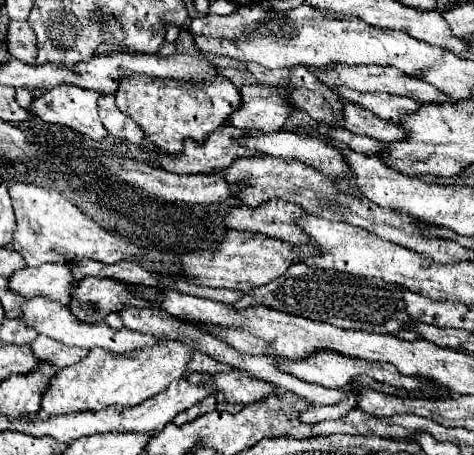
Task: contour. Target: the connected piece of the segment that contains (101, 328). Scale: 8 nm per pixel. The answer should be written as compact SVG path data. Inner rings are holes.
M33 297L29 301L23 303L23 317L21 317L27 325L35 327L39 333L51 337L51 339L57 339L65 345L73 345L73 347L85 347L85 349L105 349L105 351L113 351L113 353L129 353L133 349L141 349L141 347L151 347L151 345L157 345L161 343L163 339L155 337L155 335L143 335L143 333L137 333L137 331L131 331L127 327L123 329L111 329L103 319L101 321L95 321L95 323L83 323L79 321L71 311L69 307L57 303L57 301L49 301L45 297Z

